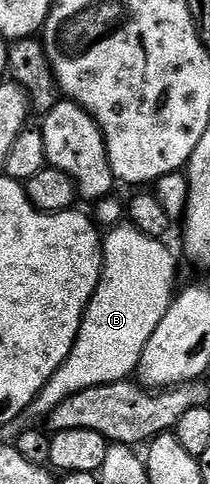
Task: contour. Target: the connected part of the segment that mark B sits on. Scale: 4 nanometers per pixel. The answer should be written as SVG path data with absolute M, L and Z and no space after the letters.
M130 224L113 226L106 231L103 238L103 271L83 314L77 340L69 356L63 361L63 366L53 372L45 388L35 397L29 411L30 417L46 419L47 414L57 408L57 404L61 404L61 400L69 400L69 396L85 388L130 379L138 371L145 344L149 344L149 336L157 332L157 324L161 324L161 316L165 316L165 312L171 307L171 299L177 290L175 258L167 244L153 236L145 236L145 232Z

